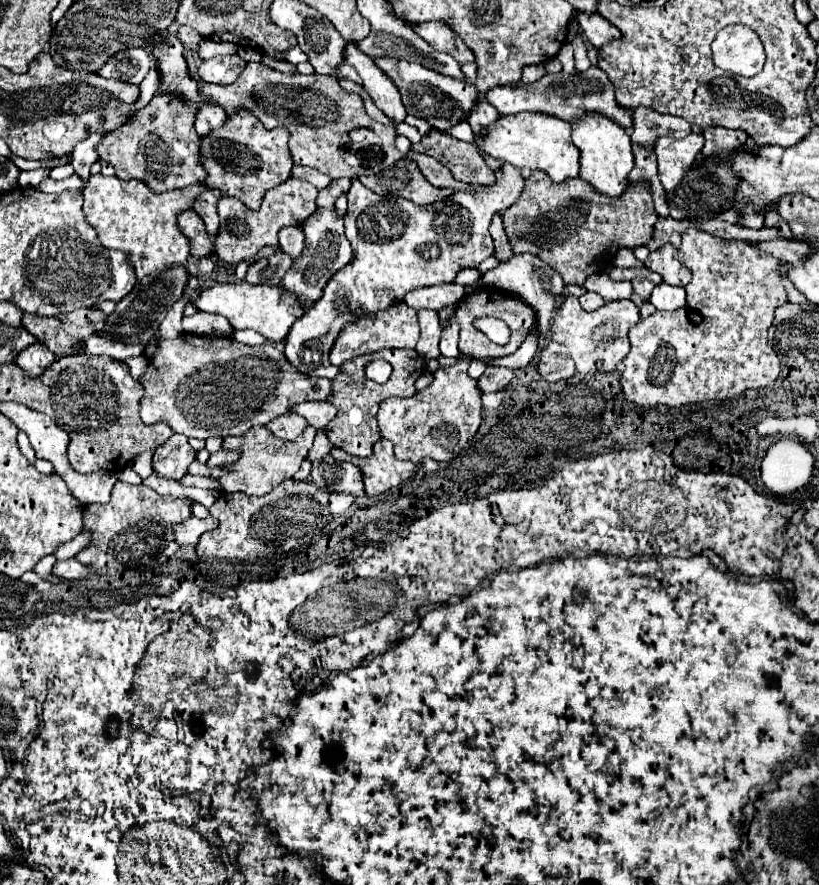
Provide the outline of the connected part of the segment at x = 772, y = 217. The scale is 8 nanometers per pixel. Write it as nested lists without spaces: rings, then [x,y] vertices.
[[[775,207],[767,209],[767,213],[765,213],[765,225],[767,225],[767,227],[777,227],[777,229],[781,229],[781,237],[783,237],[783,239],[789,239],[789,235],[791,235],[789,225],[779,217],[779,213],[775,211]]]

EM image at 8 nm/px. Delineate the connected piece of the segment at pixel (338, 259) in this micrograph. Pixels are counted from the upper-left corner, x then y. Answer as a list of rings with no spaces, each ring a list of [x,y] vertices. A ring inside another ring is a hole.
[[[335,207],[331,209],[317,209],[315,213],[311,213],[305,223],[303,223],[303,231],[305,231],[305,249],[303,253],[295,259],[293,267],[285,273],[283,277],[283,287],[299,293],[301,301],[305,303],[307,299],[317,301],[321,297],[321,289],[325,287],[325,283],[329,281],[329,277],[345,267],[351,261],[351,243],[345,237],[345,223],[343,223],[345,215],[337,215]]]

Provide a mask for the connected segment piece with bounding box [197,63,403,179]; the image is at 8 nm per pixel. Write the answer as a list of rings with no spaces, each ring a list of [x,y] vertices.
[[[247,63],[241,77],[233,85],[213,85],[205,81],[199,81],[197,85],[201,97],[221,105],[225,113],[247,109],[257,117],[275,117],[279,125],[287,127],[291,133],[289,151],[293,163],[313,167],[331,179],[377,175],[381,167],[389,167],[403,157],[395,149],[395,131],[373,121],[365,113],[363,99],[357,97],[357,93],[347,93],[339,85],[337,77],[299,73],[285,75],[261,63]]]

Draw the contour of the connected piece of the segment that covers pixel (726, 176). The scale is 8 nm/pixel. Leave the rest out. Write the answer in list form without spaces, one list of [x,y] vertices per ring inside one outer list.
[[[725,127],[707,129],[703,131],[703,135],[705,135],[705,145],[701,149],[697,165],[681,179],[675,191],[667,193],[673,219],[703,221],[703,219],[711,219],[711,215],[717,217],[721,211],[735,207],[735,193],[741,183],[741,177],[723,159],[729,159],[741,153],[749,135],[745,131],[735,131],[735,129],[725,129]]]

